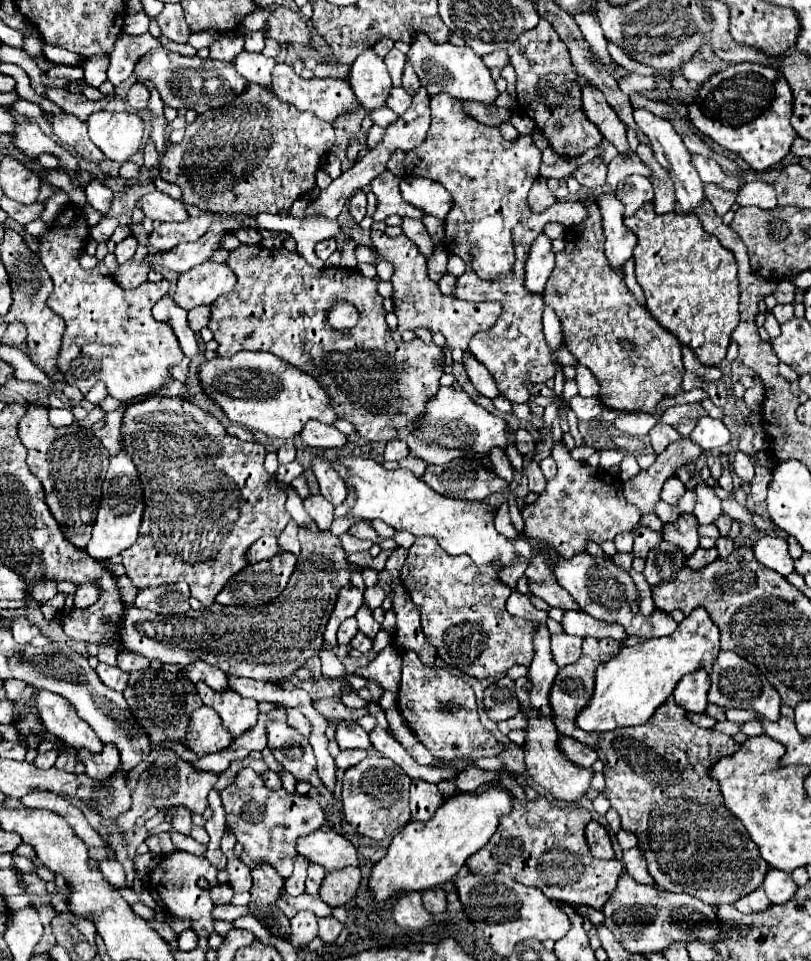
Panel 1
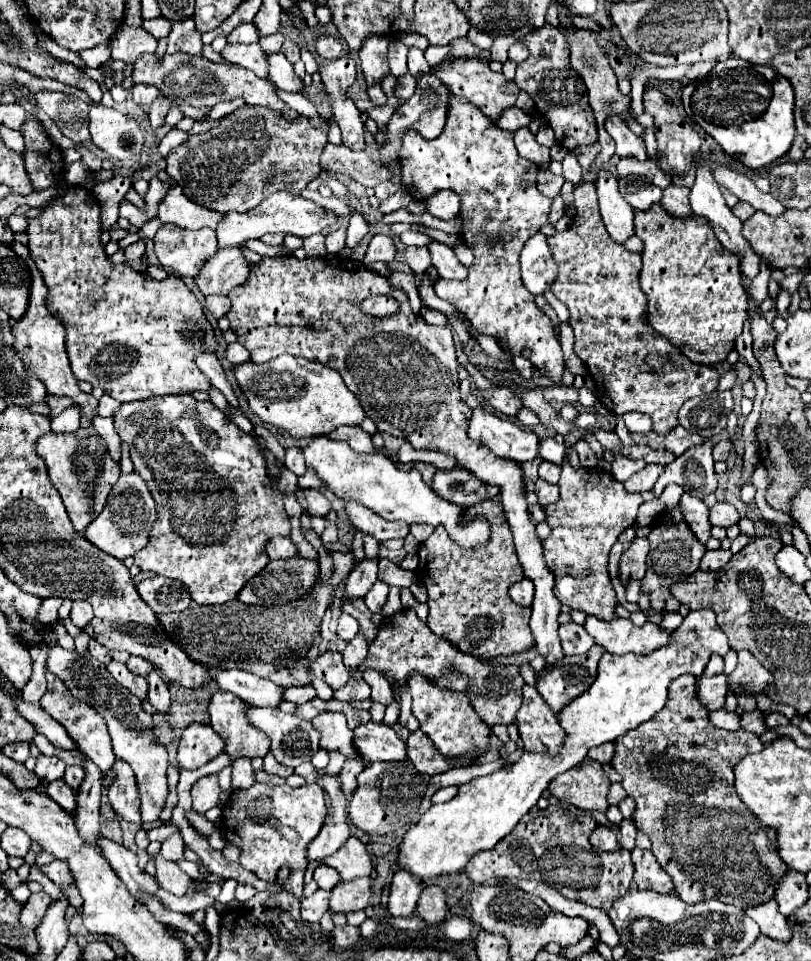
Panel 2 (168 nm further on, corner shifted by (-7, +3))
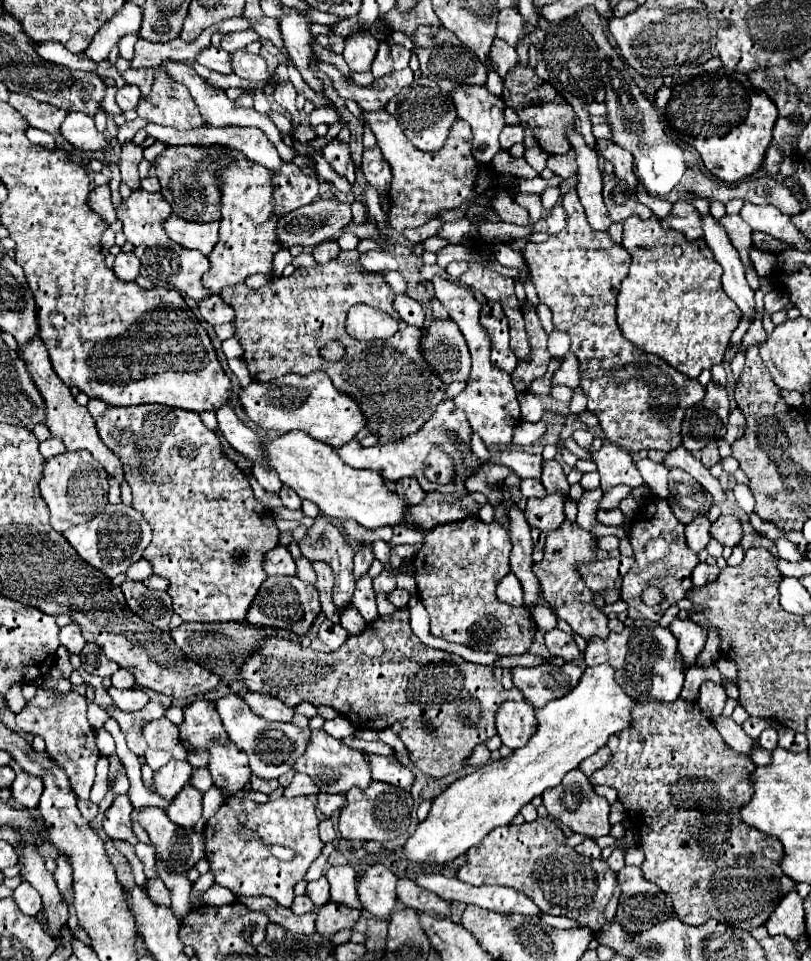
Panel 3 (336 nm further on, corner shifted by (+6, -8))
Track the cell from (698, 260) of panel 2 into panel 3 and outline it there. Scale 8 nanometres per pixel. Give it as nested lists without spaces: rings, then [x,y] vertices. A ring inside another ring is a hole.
[[[631,216],[623,222],[623,248],[633,258],[629,274],[621,282],[617,294],[617,322],[623,336],[643,352],[661,356],[675,370],[689,378],[697,378],[701,370],[711,370],[711,366],[723,362],[723,354],[741,320],[741,314],[735,302],[731,302],[731,298],[723,292],[721,266],[711,258],[711,250],[703,238],[687,240],[675,230],[665,230],[655,216],[649,220]],[[675,244],[681,244],[679,250],[673,250]]]

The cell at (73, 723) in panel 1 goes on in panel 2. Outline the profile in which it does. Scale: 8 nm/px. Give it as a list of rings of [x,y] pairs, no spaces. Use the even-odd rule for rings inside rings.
[[[46,671],[46,679],[48,679],[48,691],[40,699],[40,707],[44,711],[48,711],[66,729],[66,733],[72,737],[72,741],[76,743],[76,747],[78,747],[80,753],[84,753],[100,771],[108,773],[112,769],[116,757],[112,753],[112,743],[110,743],[110,735],[108,735],[108,729],[106,729],[104,717],[92,705],[78,701],[68,691],[68,687],[56,675],[52,675],[50,671]]]

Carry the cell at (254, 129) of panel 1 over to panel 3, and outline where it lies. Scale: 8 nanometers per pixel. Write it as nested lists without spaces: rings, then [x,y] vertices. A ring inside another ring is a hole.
[[[167,146],[155,160],[155,176],[161,182],[161,194],[171,204],[173,212],[189,222],[213,222],[221,220],[221,196],[217,184],[219,164],[215,158],[207,158],[207,150],[201,146]]]

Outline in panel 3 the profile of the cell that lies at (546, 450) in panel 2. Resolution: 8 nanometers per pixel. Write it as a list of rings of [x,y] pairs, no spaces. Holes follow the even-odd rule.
[[[557,460],[543,462],[543,476],[541,482],[547,492],[569,492],[569,482],[565,478],[565,472]]]

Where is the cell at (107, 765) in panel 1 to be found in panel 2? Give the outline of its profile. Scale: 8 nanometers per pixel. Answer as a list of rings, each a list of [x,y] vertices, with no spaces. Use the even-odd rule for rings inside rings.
[[[118,759],[114,763],[114,771],[116,771],[116,781],[110,785],[108,799],[110,799],[118,817],[122,817],[124,821],[140,825],[142,823],[142,819],[140,819],[140,795],[138,795],[134,771],[122,759]]]

